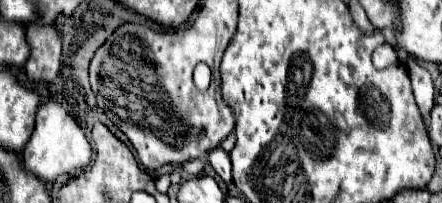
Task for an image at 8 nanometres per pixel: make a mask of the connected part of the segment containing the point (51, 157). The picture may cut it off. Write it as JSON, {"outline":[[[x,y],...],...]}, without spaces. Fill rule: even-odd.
{"outline":[[[49,100],[43,106],[39,106],[35,130],[23,150],[23,164],[25,168],[41,178],[43,182],[51,184],[61,174],[73,174],[81,168],[85,168],[91,162],[91,144],[81,130],[81,126],[75,122],[69,110],[65,110],[59,102]]]}

